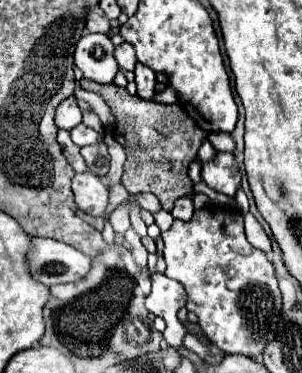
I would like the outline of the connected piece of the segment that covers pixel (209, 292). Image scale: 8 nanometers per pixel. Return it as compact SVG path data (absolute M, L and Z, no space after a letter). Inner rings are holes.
M207 205L197 209L191 221L175 219L169 231L161 233L165 243L165 275L179 281L187 289L187 311L199 317L199 327L209 341L223 353L241 353L257 357L263 353L269 339L273 339L273 327L277 327L277 315L281 315L281 291L271 261L261 249L255 249L243 231L243 215L237 209L225 209L219 205Z

